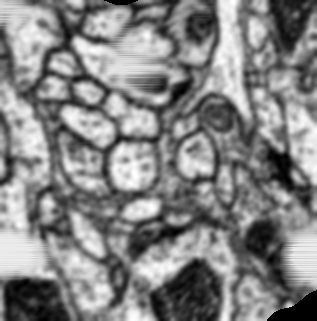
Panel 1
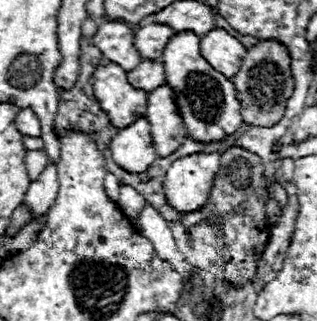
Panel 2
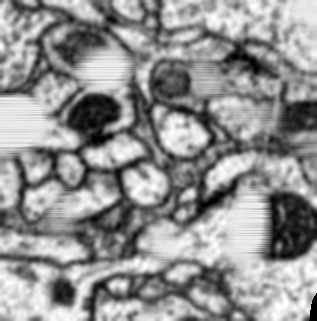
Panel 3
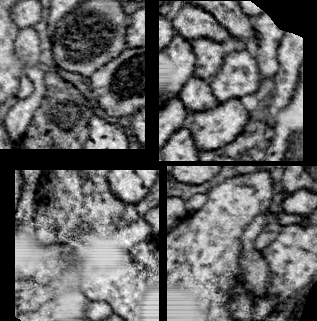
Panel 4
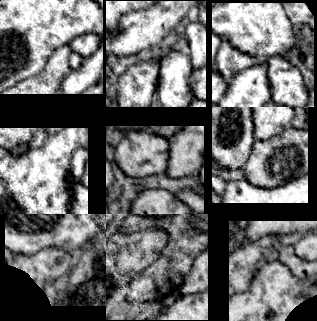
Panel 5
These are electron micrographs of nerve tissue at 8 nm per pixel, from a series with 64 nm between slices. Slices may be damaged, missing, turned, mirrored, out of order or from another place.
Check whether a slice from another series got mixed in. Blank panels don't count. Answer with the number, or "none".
none

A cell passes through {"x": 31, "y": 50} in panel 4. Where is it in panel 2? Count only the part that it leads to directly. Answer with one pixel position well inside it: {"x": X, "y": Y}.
{"x": 310, "y": 120}

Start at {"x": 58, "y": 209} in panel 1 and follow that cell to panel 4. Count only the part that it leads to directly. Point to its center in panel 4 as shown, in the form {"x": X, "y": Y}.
{"x": 305, "y": 204}

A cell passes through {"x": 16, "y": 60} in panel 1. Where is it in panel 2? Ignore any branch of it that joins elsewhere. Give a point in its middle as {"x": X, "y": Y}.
{"x": 130, "y": 0}

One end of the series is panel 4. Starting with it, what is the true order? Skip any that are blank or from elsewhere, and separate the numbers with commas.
4, 2, 3, 5, 1

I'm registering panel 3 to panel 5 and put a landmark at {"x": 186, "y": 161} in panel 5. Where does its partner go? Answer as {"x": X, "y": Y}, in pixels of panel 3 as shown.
{"x": 121, "y": 146}

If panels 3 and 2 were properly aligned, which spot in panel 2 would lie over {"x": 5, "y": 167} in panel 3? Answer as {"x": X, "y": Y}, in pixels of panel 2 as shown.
{"x": 144, "y": 8}

